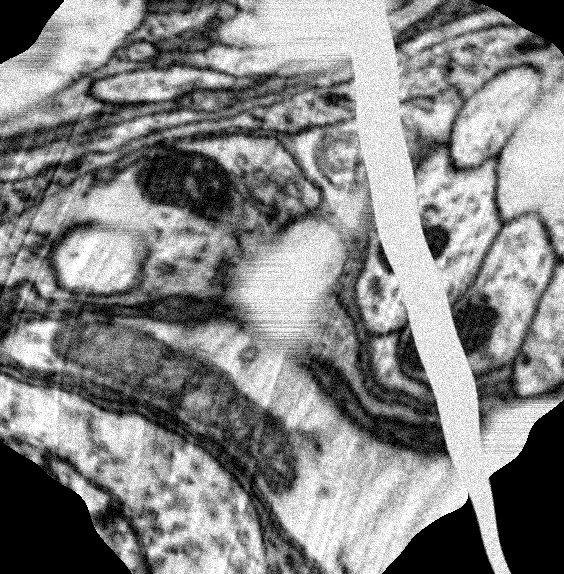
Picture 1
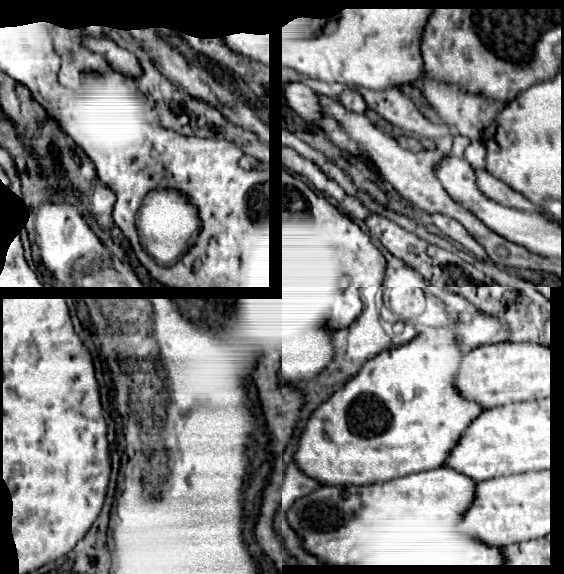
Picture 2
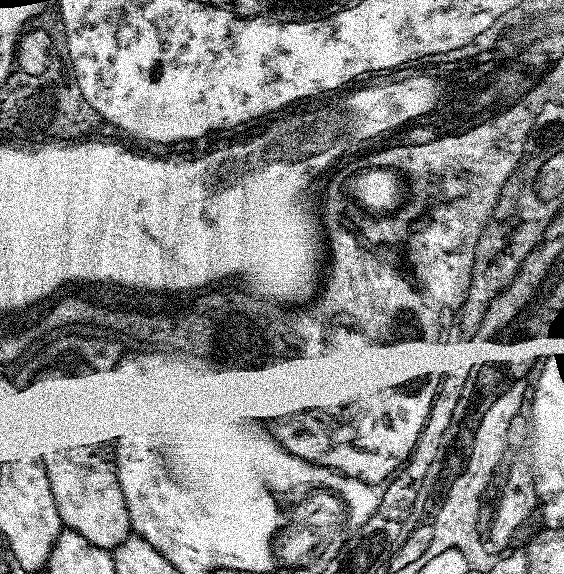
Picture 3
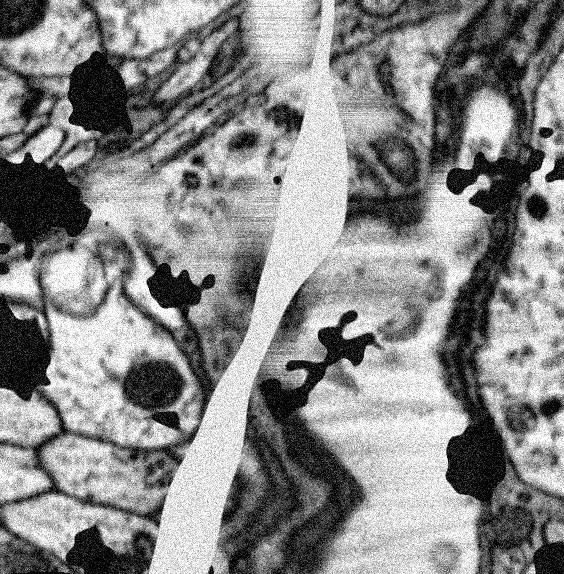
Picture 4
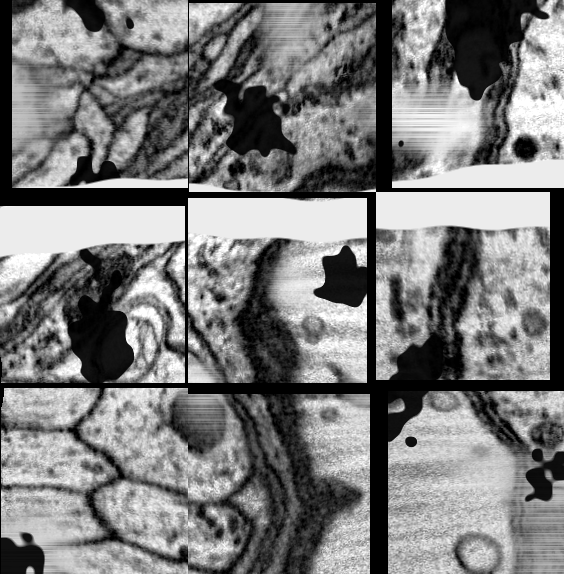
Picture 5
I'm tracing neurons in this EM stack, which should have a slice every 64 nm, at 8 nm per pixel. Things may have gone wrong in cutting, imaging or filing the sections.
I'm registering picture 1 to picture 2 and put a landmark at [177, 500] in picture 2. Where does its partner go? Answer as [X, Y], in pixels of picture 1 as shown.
[299, 452]

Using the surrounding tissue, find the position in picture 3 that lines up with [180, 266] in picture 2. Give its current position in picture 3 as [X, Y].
[332, 202]

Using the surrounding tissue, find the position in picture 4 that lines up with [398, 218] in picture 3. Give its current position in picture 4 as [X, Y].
[363, 138]

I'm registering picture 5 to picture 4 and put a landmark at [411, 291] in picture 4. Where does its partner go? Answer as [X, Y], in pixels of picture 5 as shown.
[397, 315]

